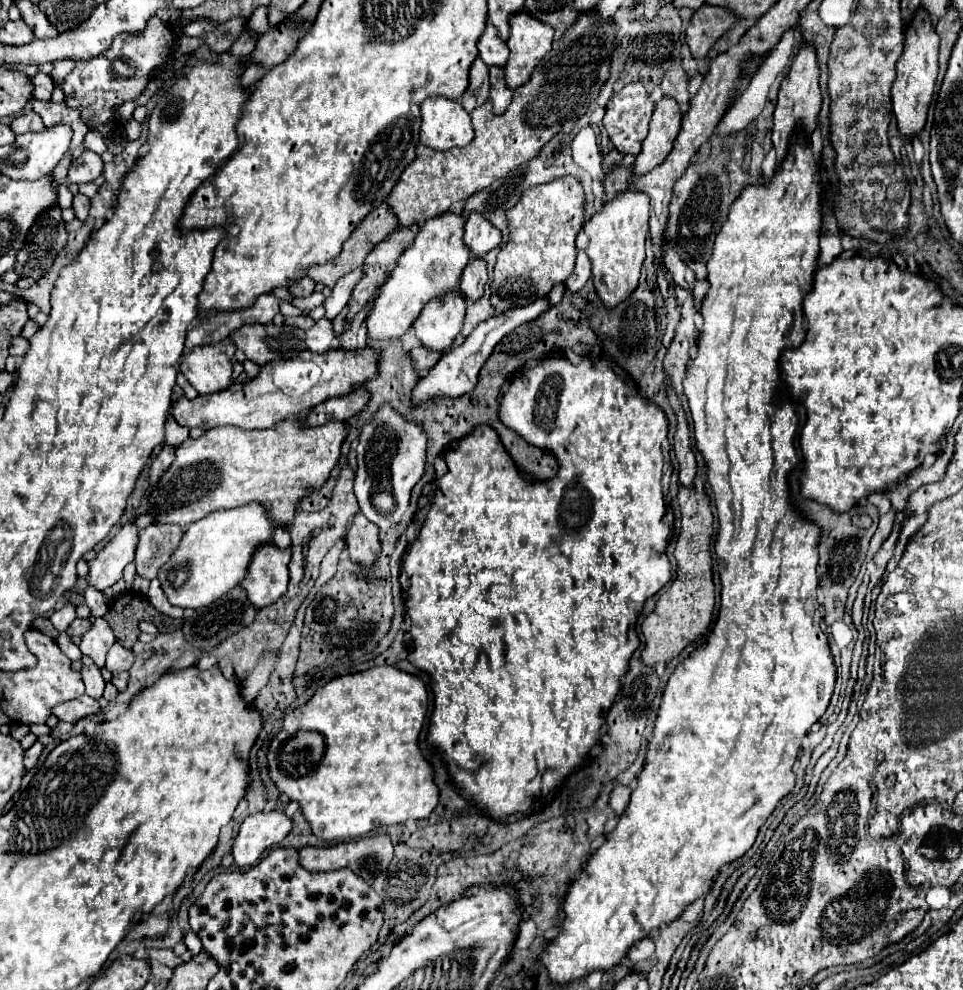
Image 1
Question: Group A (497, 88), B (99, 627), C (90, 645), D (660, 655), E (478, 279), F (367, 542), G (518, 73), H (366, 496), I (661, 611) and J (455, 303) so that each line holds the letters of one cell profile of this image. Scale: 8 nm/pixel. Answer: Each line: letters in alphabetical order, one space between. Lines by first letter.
A
B C
D I
E
F
G
H
J

